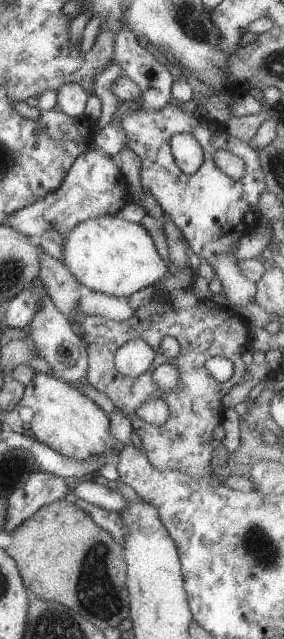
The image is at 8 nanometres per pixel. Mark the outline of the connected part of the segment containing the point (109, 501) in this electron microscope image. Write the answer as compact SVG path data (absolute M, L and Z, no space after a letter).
M97 477L82 479L77 488L70 492L75 493L79 500L85 500L97 507L118 514L121 514L128 504L121 491L112 490Z

